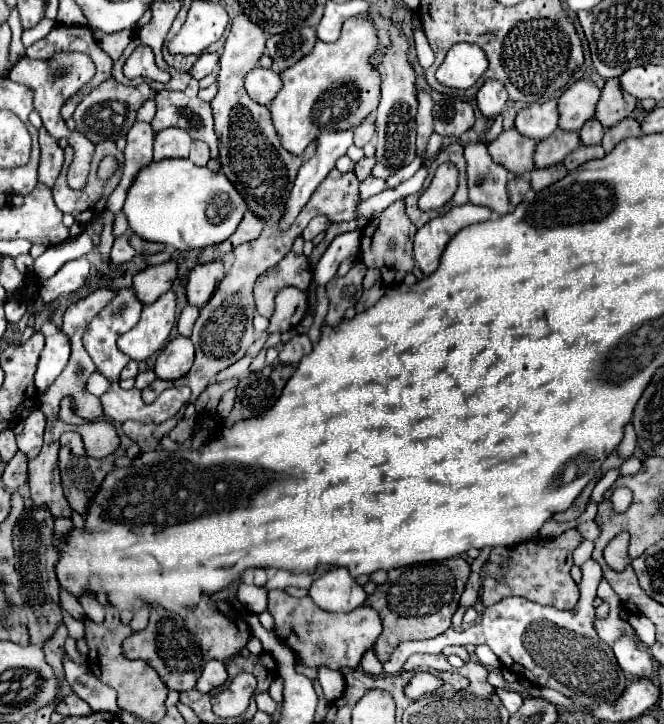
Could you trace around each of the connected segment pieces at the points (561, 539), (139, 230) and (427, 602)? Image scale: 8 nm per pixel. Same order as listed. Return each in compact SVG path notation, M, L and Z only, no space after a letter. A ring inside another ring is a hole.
M566 530L558 538L552 540L532 540L532 542L522 542L512 548L492 548L488 568L486 568L486 580L484 580L484 590L482 590L482 604L492 606L500 602L502 598L508 596L520 596L536 604L544 606L554 606L558 610L572 610L580 598L576 582L570 578L570 568L572 568L572 552L574 548L582 542L582 536L576 530ZM504 558L510 558L508 562L508 572L502 584L496 582L496 574L500 570L500 564Z
M170 158L152 162L136 174L122 212L128 218L130 230L142 240L160 242L182 252L224 242L240 224L246 204L224 174L198 168L190 160Z
M460 556L442 562L428 562L390 570L386 584L378 586L378 590L364 602L364 606L370 606L380 614L384 626L384 632L374 644L378 660L384 664L394 648L404 640L428 640L446 632L450 628L450 618L458 608L458 600L464 592L468 576L470 564Z

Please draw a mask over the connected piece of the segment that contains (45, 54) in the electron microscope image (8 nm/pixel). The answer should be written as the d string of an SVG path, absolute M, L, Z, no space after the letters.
M56 24L52 28L52 32L38 40L36 44L26 49L26 56L29 58L52 58L56 52L86 52L92 62L96 64L96 74L94 78L80 88L64 106L62 106L62 118L68 120L72 118L78 102L82 102L82 98L96 86L100 86L104 80L110 78L110 70L112 70L112 58L108 58L108 54L96 44L92 30L88 26L62 26Z

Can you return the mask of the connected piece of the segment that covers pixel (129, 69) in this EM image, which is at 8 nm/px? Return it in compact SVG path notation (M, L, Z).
M138 46L128 60L124 62L124 74L132 79L134 76L144 76L158 82L168 82L170 74L166 70L160 70L154 62L154 52L150 46Z

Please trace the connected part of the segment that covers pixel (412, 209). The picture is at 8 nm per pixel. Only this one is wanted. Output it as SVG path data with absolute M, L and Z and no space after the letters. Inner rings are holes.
M416 192L416 194L412 194L412 196L406 196L406 198L404 198L404 204L406 204L406 214L408 214L408 218L412 220L412 224L418 226L418 228L422 228L430 218L438 216L440 210L422 212L422 210L418 208L418 196L420 196L420 192Z

